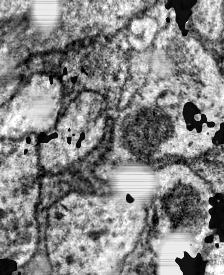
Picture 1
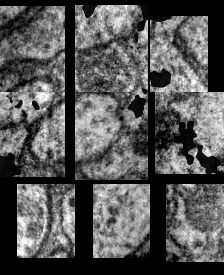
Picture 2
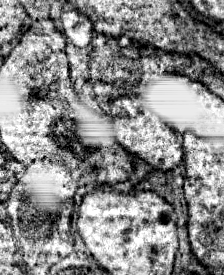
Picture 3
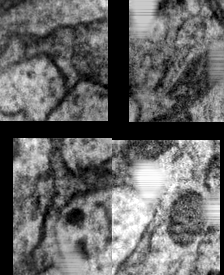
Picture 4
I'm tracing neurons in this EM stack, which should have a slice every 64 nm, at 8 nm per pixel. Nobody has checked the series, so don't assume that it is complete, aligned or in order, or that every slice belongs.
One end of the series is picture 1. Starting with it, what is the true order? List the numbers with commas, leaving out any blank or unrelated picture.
1, 3, 2, 4

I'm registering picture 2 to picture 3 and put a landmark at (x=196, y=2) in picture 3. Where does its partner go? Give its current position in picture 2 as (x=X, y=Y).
(x=21, y=10)

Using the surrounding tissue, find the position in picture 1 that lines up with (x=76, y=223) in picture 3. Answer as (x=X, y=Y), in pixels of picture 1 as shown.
(x=149, y=221)

